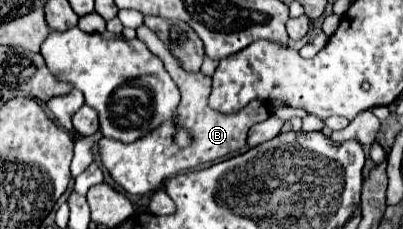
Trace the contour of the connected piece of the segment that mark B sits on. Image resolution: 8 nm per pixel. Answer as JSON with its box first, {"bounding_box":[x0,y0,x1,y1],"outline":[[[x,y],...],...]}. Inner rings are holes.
{"bounding_box":[98,27,270,195],"outline":[[[140,27],[138,29],[138,39],[144,41],[148,45],[148,49],[162,59],[162,63],[166,65],[168,73],[172,75],[174,83],[180,89],[180,103],[176,107],[176,121],[174,123],[162,123],[162,127],[156,127],[150,135],[144,135],[142,139],[136,139],[134,143],[118,143],[114,139],[106,139],[102,137],[98,143],[100,149],[100,159],[104,163],[104,167],[110,171],[112,179],[122,185],[130,195],[148,195],[152,191],[156,191],[166,179],[174,177],[176,173],[194,169],[198,165],[208,165],[208,163],[218,163],[220,159],[230,157],[232,153],[240,153],[248,147],[246,139],[248,139],[248,129],[264,119],[268,119],[270,115],[270,107],[264,99],[256,99],[250,101],[244,109],[240,109],[238,113],[220,113],[216,109],[212,109],[208,105],[208,95],[210,95],[210,87],[212,87],[212,77],[198,73],[188,73],[178,59],[174,59],[170,55],[170,51],[164,47],[164,43],[158,39],[158,35],[154,35],[154,31],[150,31],[148,27]],[[176,127],[182,127],[186,131],[190,131],[192,143],[190,147],[178,147],[174,143],[174,135],[176,135]]]}

